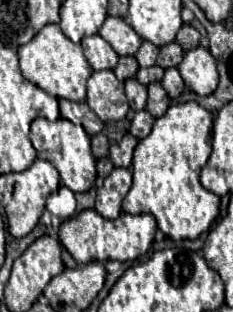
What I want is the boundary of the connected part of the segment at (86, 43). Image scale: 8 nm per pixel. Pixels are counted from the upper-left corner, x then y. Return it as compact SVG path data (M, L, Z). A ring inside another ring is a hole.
M100 35L84 37L82 39L82 49L84 49L84 55L86 55L86 59L88 59L88 63L92 65L94 71L114 69L118 65L116 51Z

